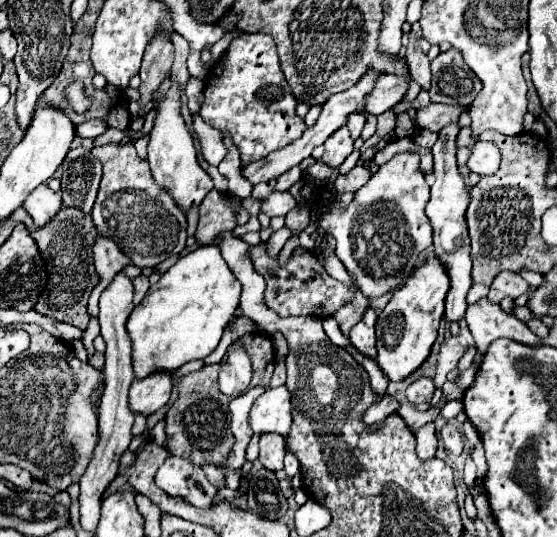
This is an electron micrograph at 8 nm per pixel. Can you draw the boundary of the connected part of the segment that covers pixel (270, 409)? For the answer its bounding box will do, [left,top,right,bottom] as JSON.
[249,386,291,438]

